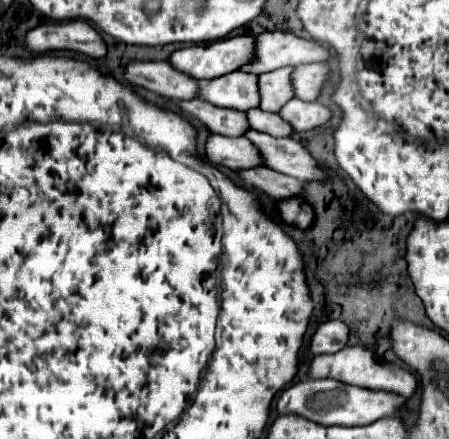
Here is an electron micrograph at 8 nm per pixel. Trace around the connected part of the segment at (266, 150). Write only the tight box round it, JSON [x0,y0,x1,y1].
[245,130,327,182]

